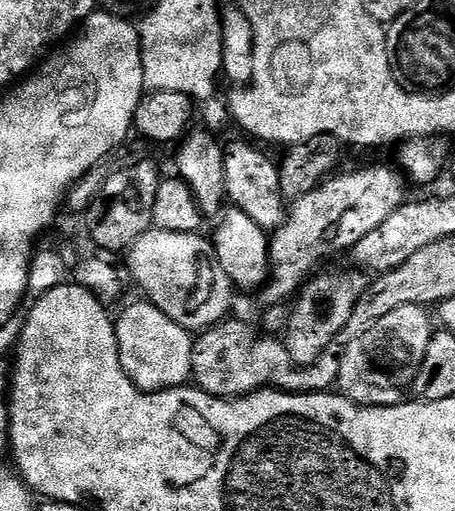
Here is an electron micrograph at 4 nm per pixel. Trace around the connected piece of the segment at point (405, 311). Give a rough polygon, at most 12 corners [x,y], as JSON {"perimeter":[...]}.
{"perimeter":[[402,305],[344,348],[338,391],[359,407],[405,402],[434,334]]}

